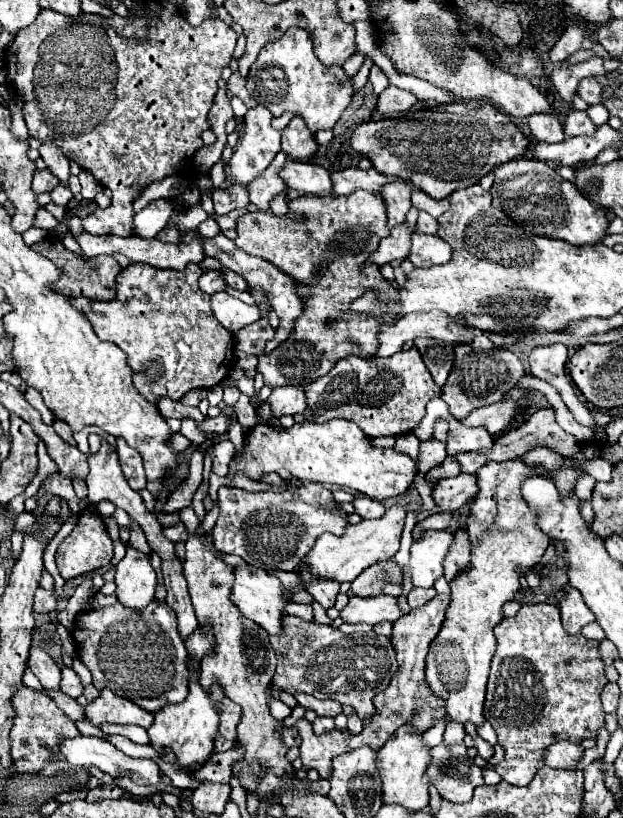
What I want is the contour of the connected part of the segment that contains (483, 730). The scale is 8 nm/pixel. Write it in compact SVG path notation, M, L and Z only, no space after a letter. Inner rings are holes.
M484 721L482 725L478 725L476 731L478 731L478 737L480 737L480 739L484 739L484 741L490 743L492 747L496 747L496 733L494 733L494 729L492 729L492 725L490 725L488 721Z

